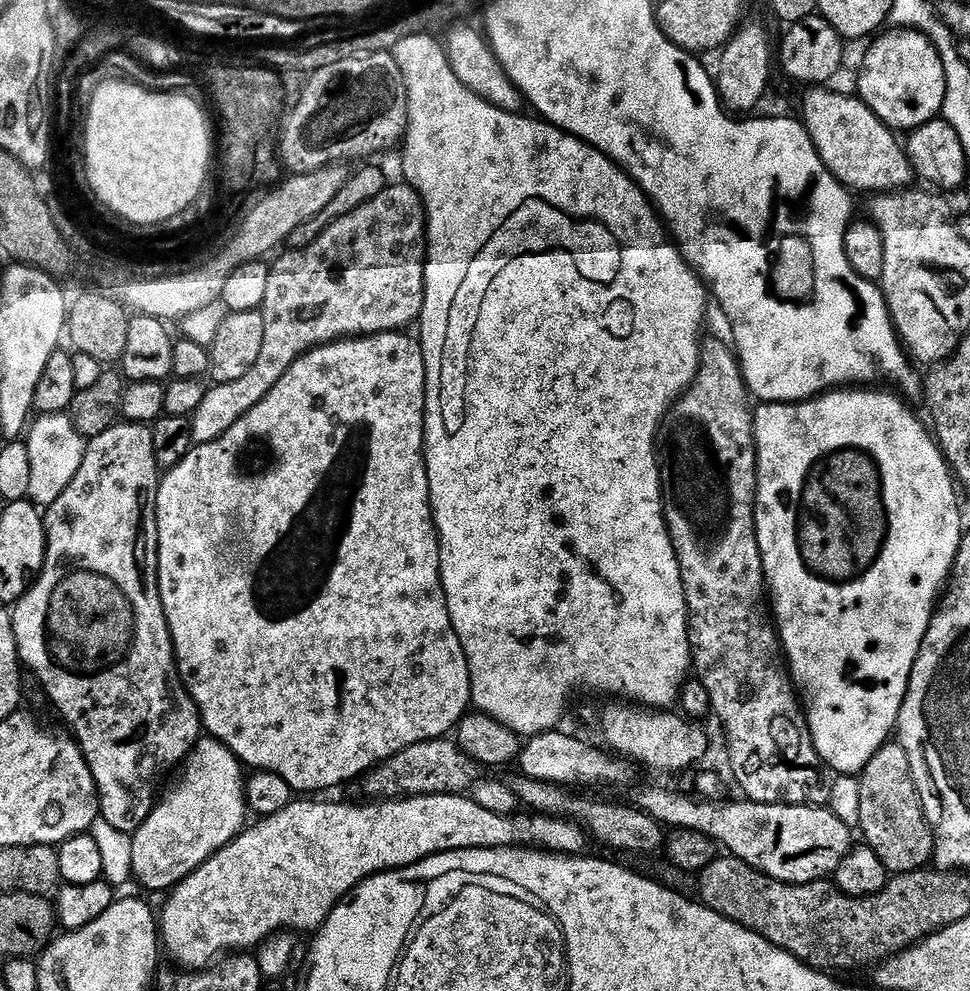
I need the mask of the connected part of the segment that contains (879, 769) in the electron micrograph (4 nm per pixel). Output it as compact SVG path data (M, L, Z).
M888 742L879 748L862 772L860 786L859 827L864 827L863 838L892 874L914 872L933 859L932 831L924 821L916 787L908 773L906 750L899 742Z

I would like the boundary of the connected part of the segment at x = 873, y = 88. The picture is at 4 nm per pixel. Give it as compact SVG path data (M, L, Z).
M893 27L889 30L890 32L886 31L881 31L879 33L881 36L877 35L871 41L873 44L865 50L855 91L886 127L893 130L920 128L924 123L937 119L943 110L943 99L946 95L946 74L943 73L942 58L935 46L921 32L912 28L899 27Z

